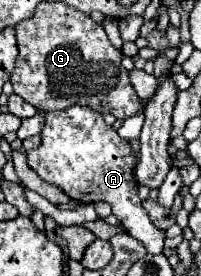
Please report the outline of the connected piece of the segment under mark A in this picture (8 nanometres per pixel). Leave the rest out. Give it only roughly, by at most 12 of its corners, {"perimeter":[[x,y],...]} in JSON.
{"perimeter":[[93,108],[47,112],[29,168],[75,202],[107,202],[161,254],[131,144]]}

